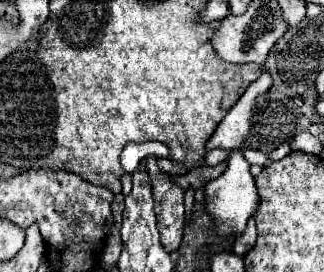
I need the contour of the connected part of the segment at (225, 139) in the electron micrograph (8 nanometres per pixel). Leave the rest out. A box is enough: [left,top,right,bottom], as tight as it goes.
[205,69,271,151]

